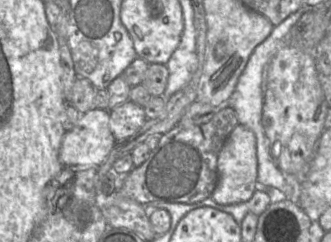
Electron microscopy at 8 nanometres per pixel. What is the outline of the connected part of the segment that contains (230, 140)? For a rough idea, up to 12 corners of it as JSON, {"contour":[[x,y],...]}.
{"contour":[[238,123],[217,160],[218,204],[246,202],[257,181],[256,137]]}

